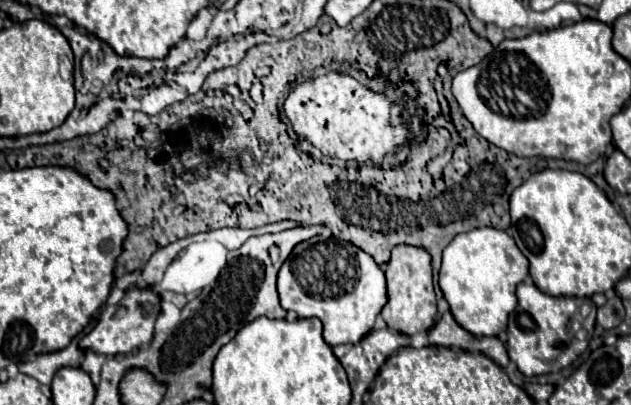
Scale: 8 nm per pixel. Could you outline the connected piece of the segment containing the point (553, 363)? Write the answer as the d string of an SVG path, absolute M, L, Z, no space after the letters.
M522 281L516 287L516 297L518 297L518 307L510 315L510 321L508 321L506 349L508 349L508 355L516 363L520 373L524 373L526 377L534 377L534 375L560 371L560 369L568 367L588 347L588 343L592 339L592 333L594 333L594 325L596 325L596 305L594 305L592 299L588 299L588 297L578 299L578 297L564 297L564 295L562 297L546 295L530 281Z

